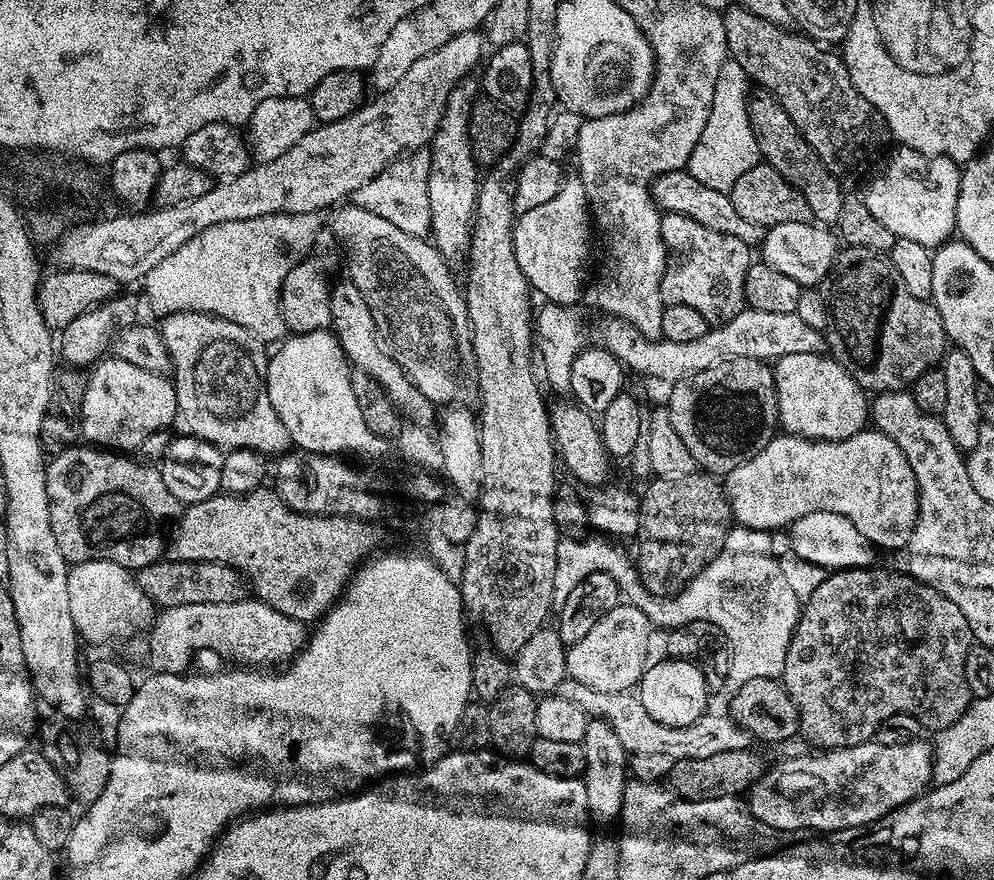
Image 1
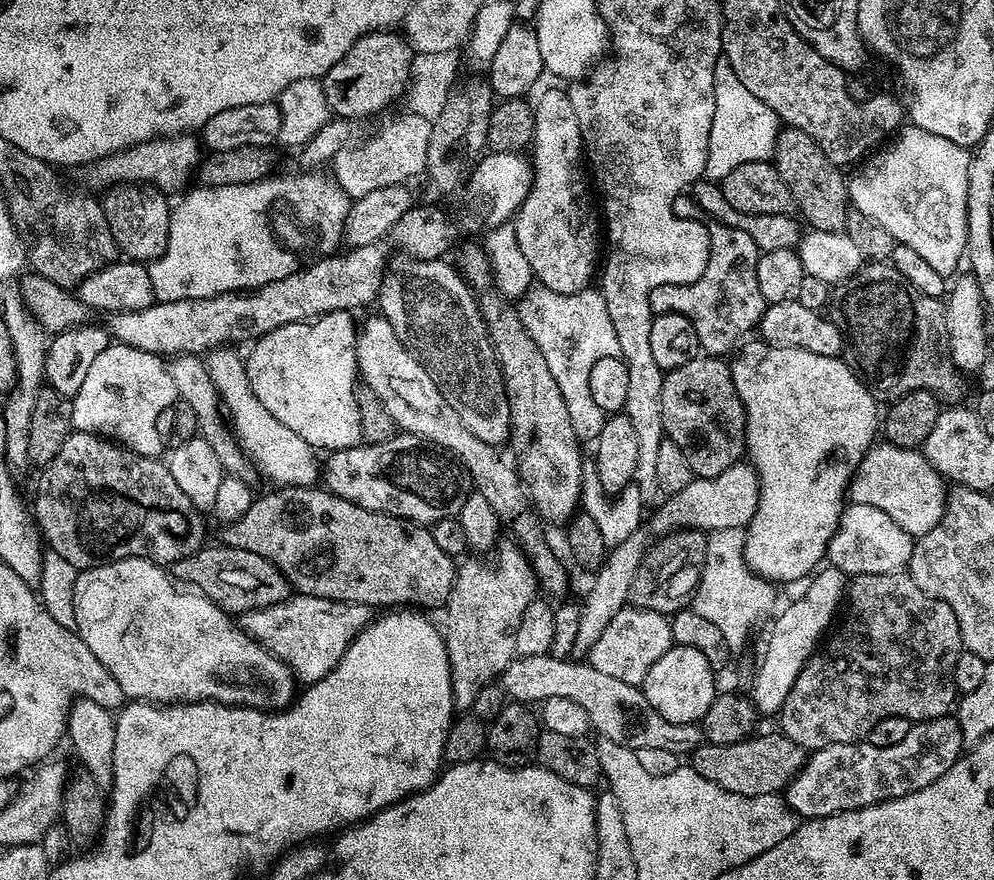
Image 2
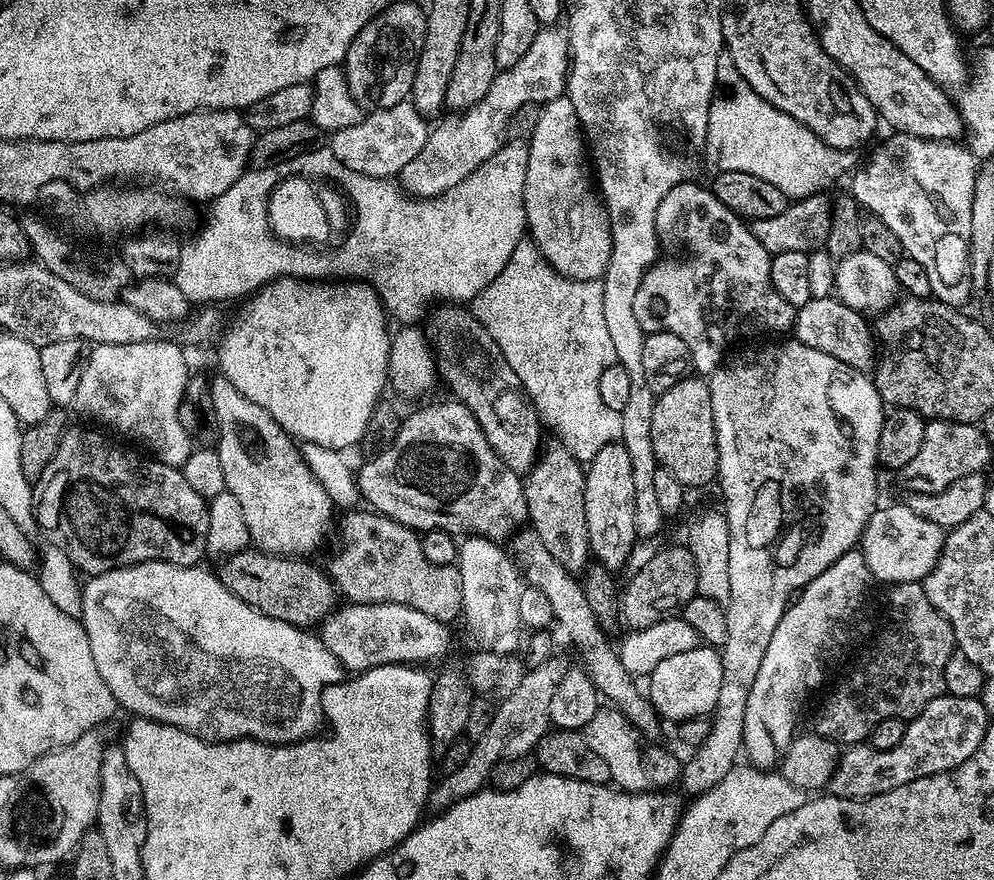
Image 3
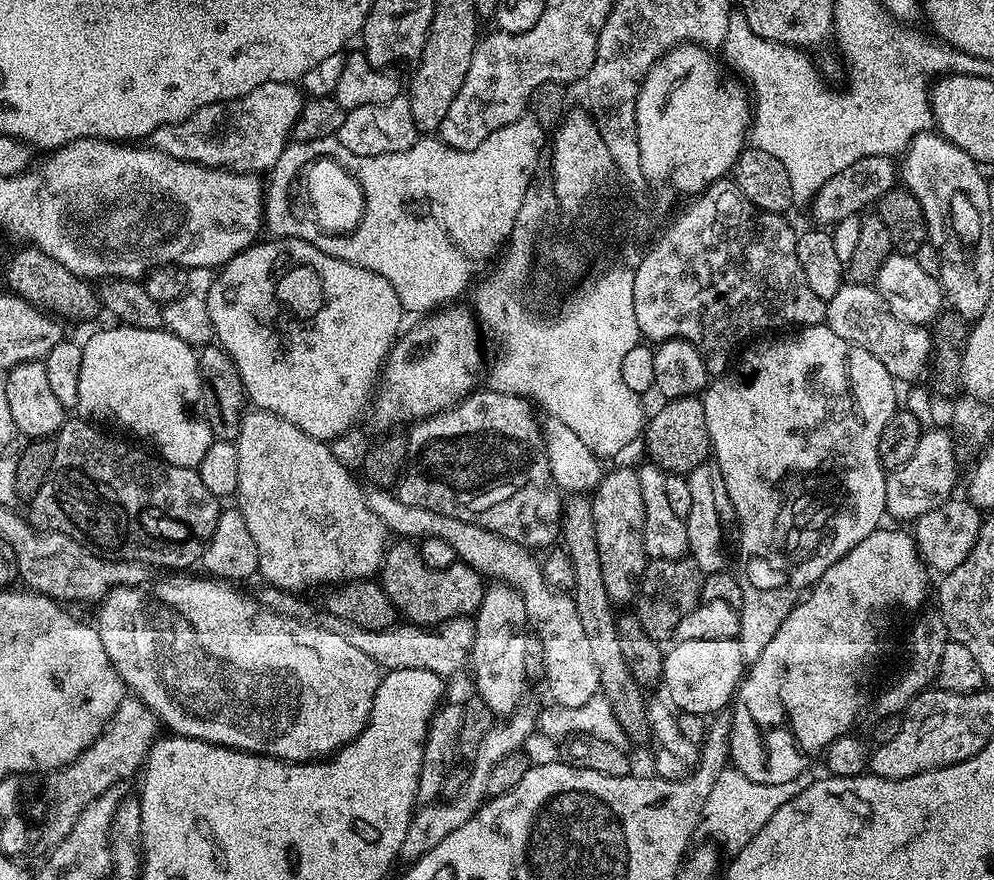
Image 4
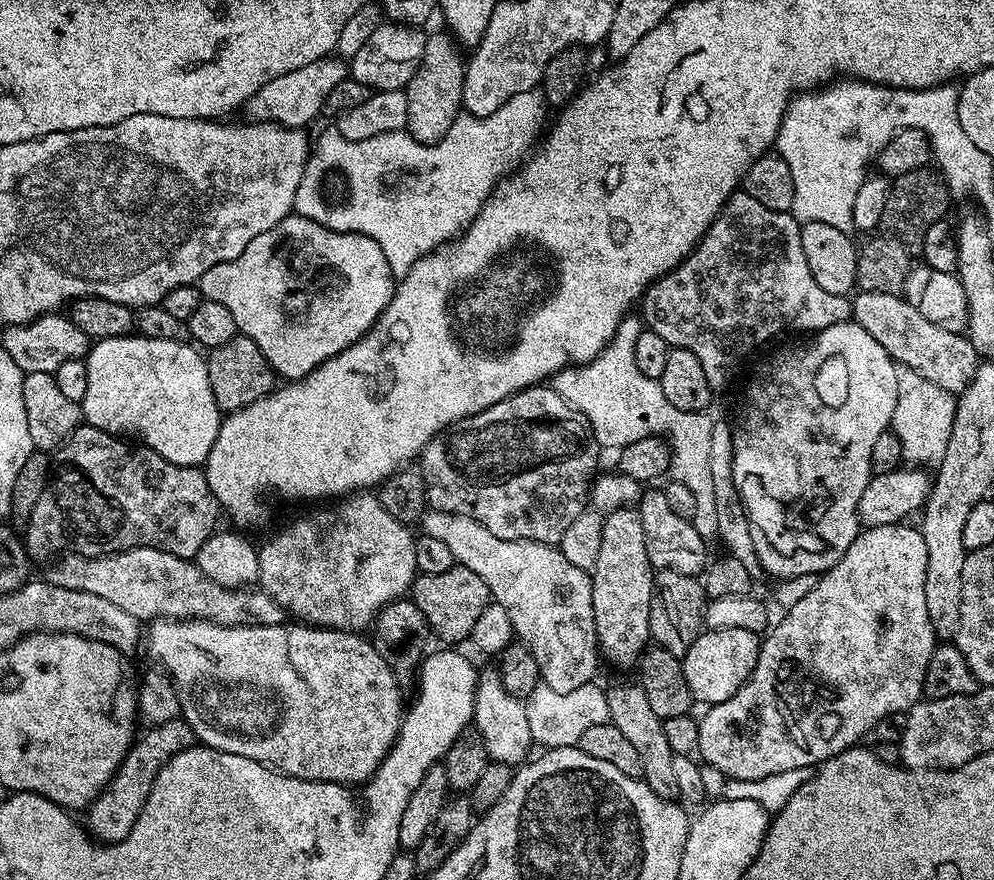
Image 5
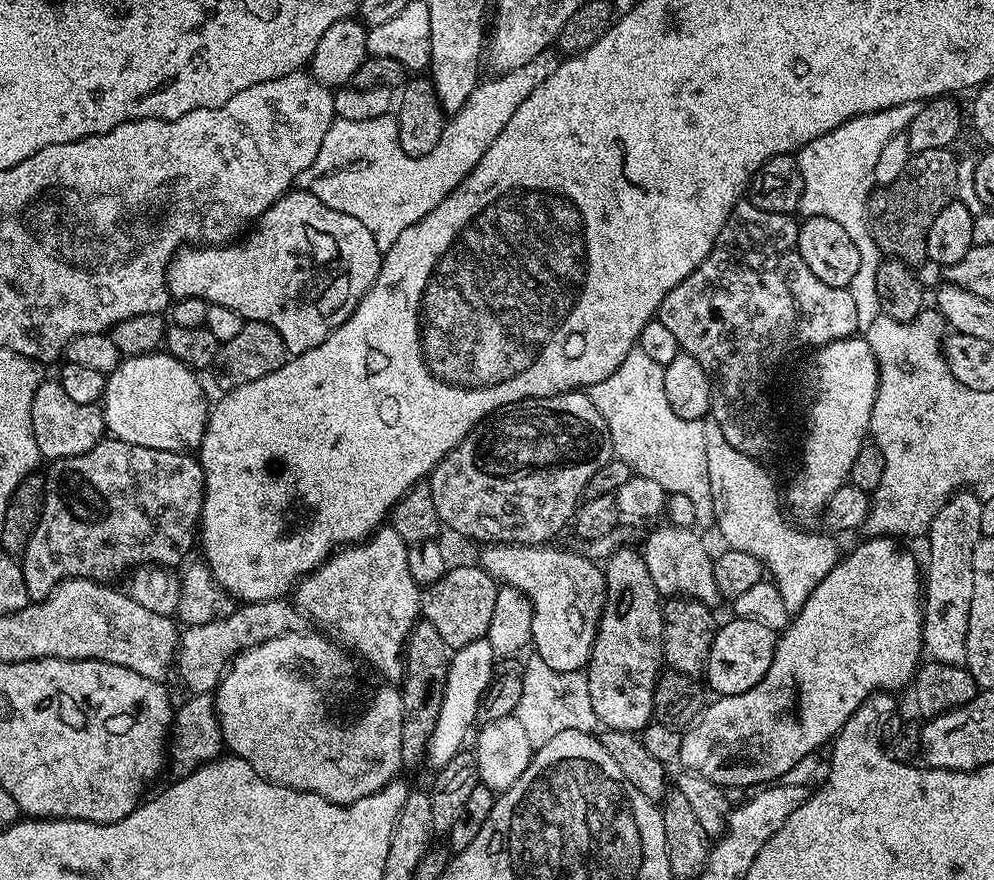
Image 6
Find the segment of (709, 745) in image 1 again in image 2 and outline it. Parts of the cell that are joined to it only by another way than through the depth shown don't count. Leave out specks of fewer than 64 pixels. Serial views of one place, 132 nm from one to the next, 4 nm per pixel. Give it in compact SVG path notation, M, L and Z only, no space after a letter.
M551 655L517 656L506 666L498 683L509 701L525 706L539 705L550 698L570 698L578 702L578 706L586 710L589 725L595 731L597 728L603 739L625 744L627 748L670 750L675 756L683 757L702 744L699 723L670 722L670 718L662 718L662 714L646 702L637 685L622 682L611 674L602 674L602 670L594 670L587 662L579 662L576 658L559 660Z

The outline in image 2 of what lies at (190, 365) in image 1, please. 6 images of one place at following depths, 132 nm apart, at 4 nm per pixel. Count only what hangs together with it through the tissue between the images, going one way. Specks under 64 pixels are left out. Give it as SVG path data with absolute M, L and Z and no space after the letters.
M225 346L211 349L206 356L208 373L210 378L214 378L214 386L220 395L223 411L230 421L232 435L239 440L240 447L248 453L253 465L273 480L273 485L313 487L322 476L321 461L316 461L317 449L308 444L306 438L294 434L290 426L282 426L282 422L278 422L278 418L274 418L274 414L270 414L270 410L266 410L262 402L258 402L250 386L245 357L236 352L239 351L235 347Z

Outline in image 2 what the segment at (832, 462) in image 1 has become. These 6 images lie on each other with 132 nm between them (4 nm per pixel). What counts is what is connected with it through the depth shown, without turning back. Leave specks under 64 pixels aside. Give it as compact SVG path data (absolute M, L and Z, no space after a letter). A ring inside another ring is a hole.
M887 442L877 443L868 449L850 485L850 496L855 503L874 506L882 514L898 522L906 534L913 538L925 536L944 513L948 501L949 485L943 476L925 460L923 451L894 446ZM741 462L722 470L714 478L694 478L690 486L671 493L668 500L652 517L646 520L646 528L653 532L653 537L665 536L682 528L694 528L705 534L714 530L744 528L754 518L758 498L760 497L760 480L756 477L751 463Z

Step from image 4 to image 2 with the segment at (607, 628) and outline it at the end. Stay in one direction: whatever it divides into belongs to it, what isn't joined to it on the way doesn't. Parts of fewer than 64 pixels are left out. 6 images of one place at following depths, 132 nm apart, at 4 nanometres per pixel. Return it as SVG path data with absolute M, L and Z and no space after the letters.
M491 291L479 293L478 303L480 317L484 320L496 361L500 363L504 389L508 395L510 418L512 419L510 445L512 444L512 452L516 455L514 467L520 473L520 479L524 482L528 499L537 517L541 521L549 520L552 524L564 526L581 507L580 491L583 488L585 467L584 460L580 458L582 441L574 434L574 422L570 422L570 412L566 410L566 402L562 398L562 392L558 390L558 382L554 382L554 378L550 374L550 366L546 366L546 358L542 358L542 350L538 350L538 346L534 342L534 338L530 338L526 326L522 326L519 313L513 309L511 312L507 308L509 305L499 291Z

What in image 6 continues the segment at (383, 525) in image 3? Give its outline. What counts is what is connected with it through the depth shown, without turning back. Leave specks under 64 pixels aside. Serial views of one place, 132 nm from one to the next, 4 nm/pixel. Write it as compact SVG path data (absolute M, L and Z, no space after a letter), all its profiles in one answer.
M464 564L461 568L449 567L448 573L438 578L438 582L423 589L420 598L423 619L438 629L438 634L442 634L442 642L446 642L452 650L475 640L485 639L490 618L494 615L494 598L498 581L484 568L472 564Z

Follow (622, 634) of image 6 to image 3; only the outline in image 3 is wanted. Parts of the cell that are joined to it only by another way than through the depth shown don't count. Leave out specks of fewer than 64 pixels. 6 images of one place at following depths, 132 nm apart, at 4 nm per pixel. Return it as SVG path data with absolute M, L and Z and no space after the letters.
M623 442L602 446L598 454L590 457L584 473L584 493L592 556L607 568L623 569L638 541L634 526L634 466Z

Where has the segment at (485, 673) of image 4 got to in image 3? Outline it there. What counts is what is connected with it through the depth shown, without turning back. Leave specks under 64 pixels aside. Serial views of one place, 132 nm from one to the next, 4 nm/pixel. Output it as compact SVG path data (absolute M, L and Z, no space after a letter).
M465 535L459 541L459 546L462 620L465 620L473 634L478 636L481 649L505 654L515 653L520 644L520 632L525 631L522 622L522 594L526 587L517 561L511 555L508 557L500 549L503 547L487 536Z

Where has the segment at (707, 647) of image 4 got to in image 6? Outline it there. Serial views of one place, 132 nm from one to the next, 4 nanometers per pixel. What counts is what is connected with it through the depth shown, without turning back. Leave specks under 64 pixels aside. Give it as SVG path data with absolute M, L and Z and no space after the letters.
M731 618L719 625L716 637L710 646L708 665L703 670L703 675L708 676L707 687L716 691L717 697L742 694L758 682L770 670L770 662L774 658L774 650L778 639L777 633L770 626L762 626L762 622Z

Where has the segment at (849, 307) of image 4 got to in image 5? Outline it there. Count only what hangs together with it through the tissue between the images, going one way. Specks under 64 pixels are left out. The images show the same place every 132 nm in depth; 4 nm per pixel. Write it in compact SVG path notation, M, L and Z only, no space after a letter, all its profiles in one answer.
M857 291L852 300L851 319L860 324L882 350L891 354L897 365L916 371L942 390L959 394L974 378L978 357L967 335L934 326L934 322L922 318L922 314L899 295Z

